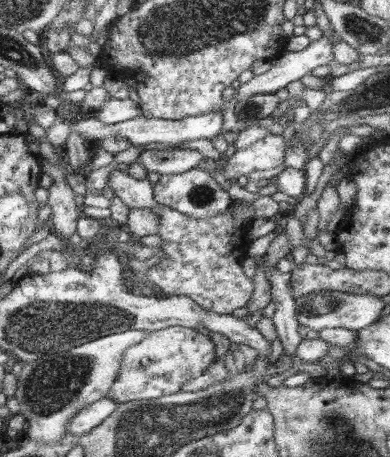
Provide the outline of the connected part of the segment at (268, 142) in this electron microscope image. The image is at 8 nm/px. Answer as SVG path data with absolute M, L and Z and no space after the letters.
M267 134L255 143L235 150L223 166L225 177L237 179L253 171L267 171L281 167L285 161L285 139L283 135Z

